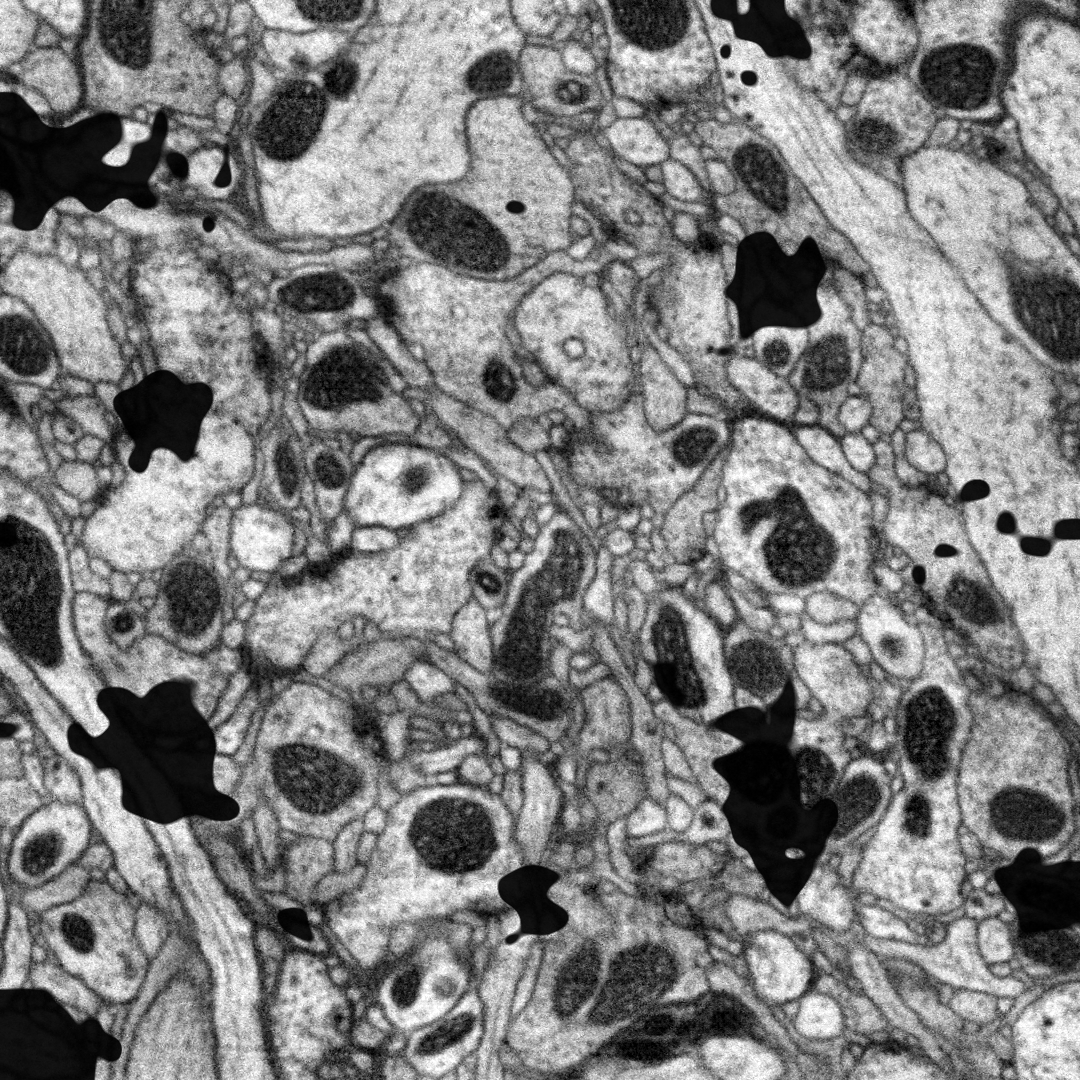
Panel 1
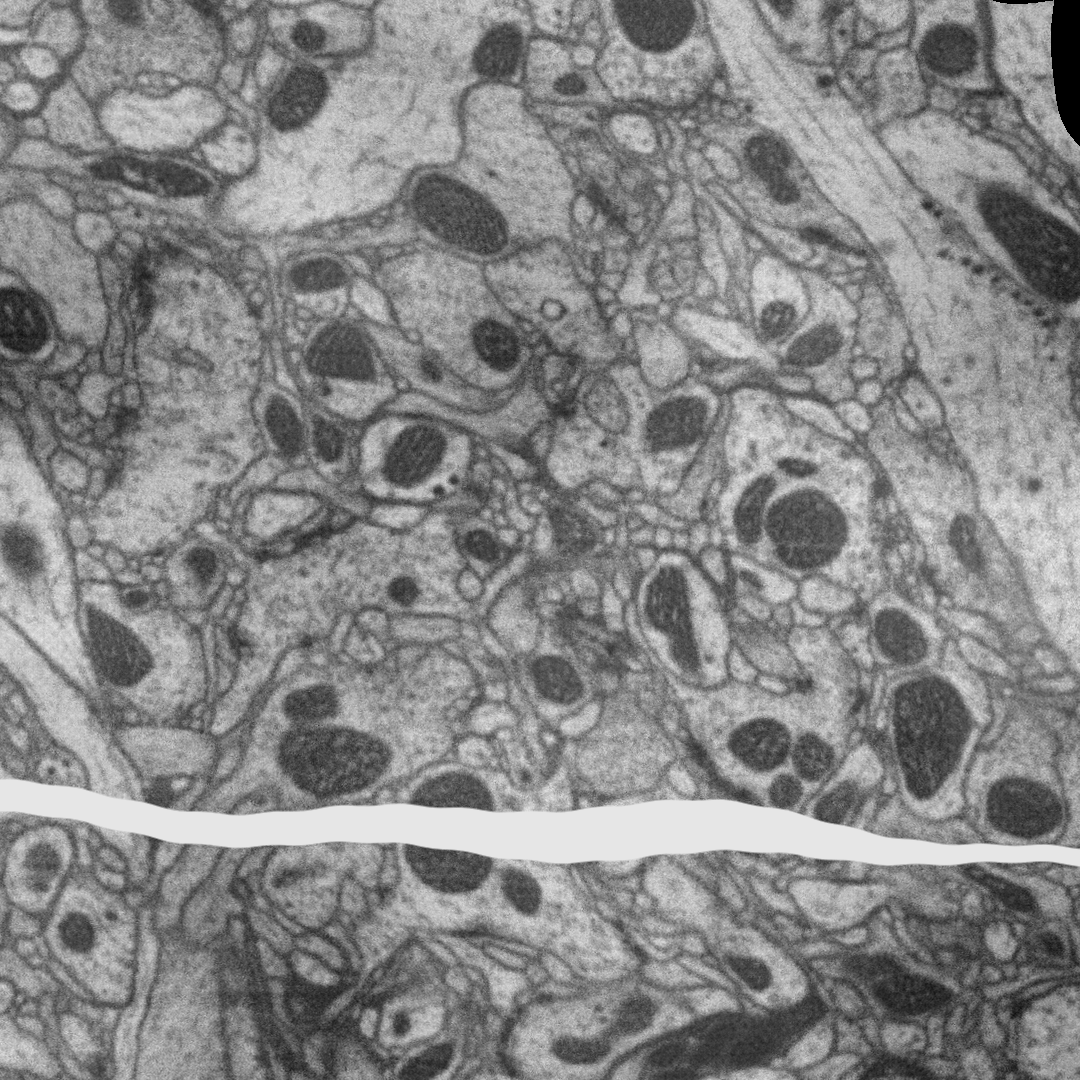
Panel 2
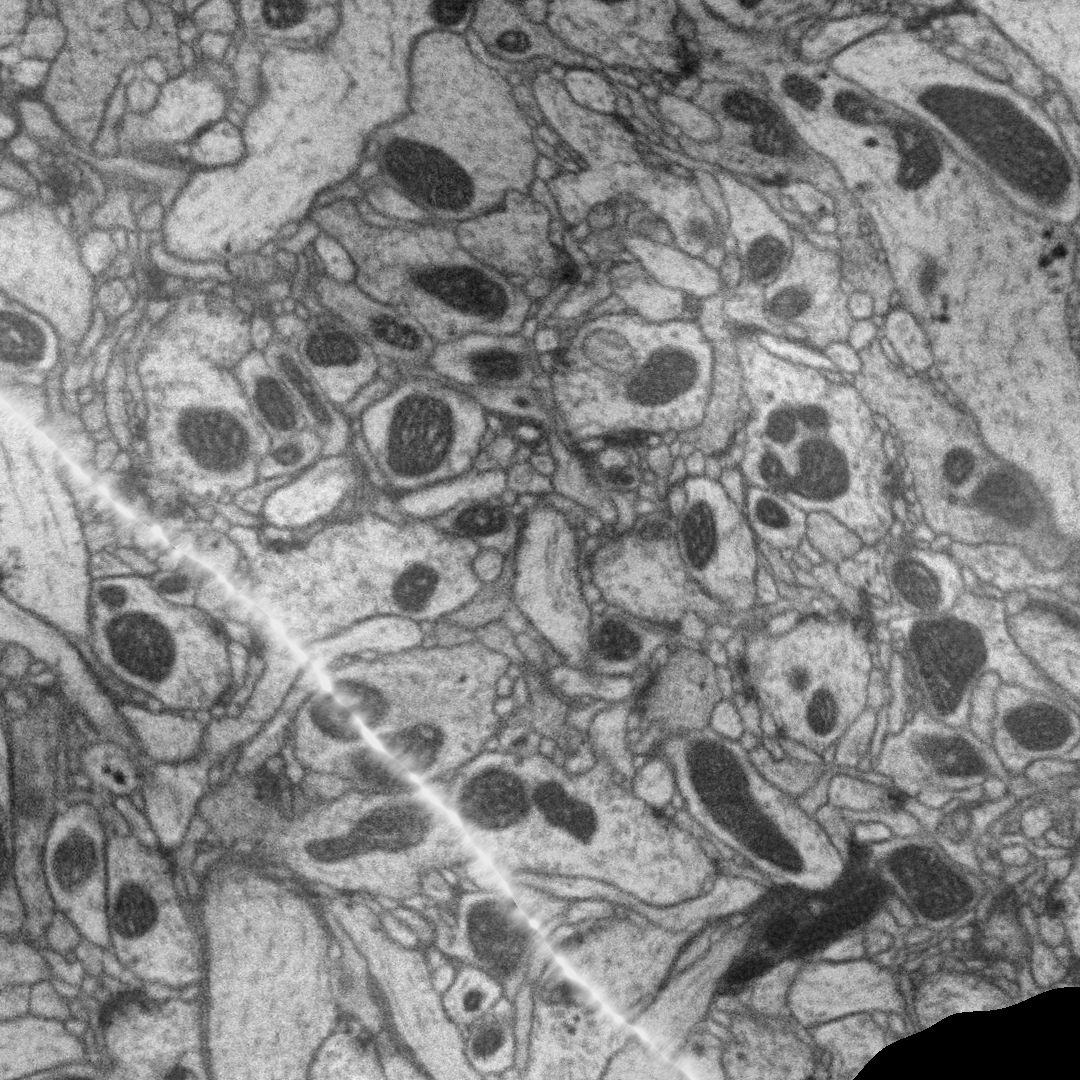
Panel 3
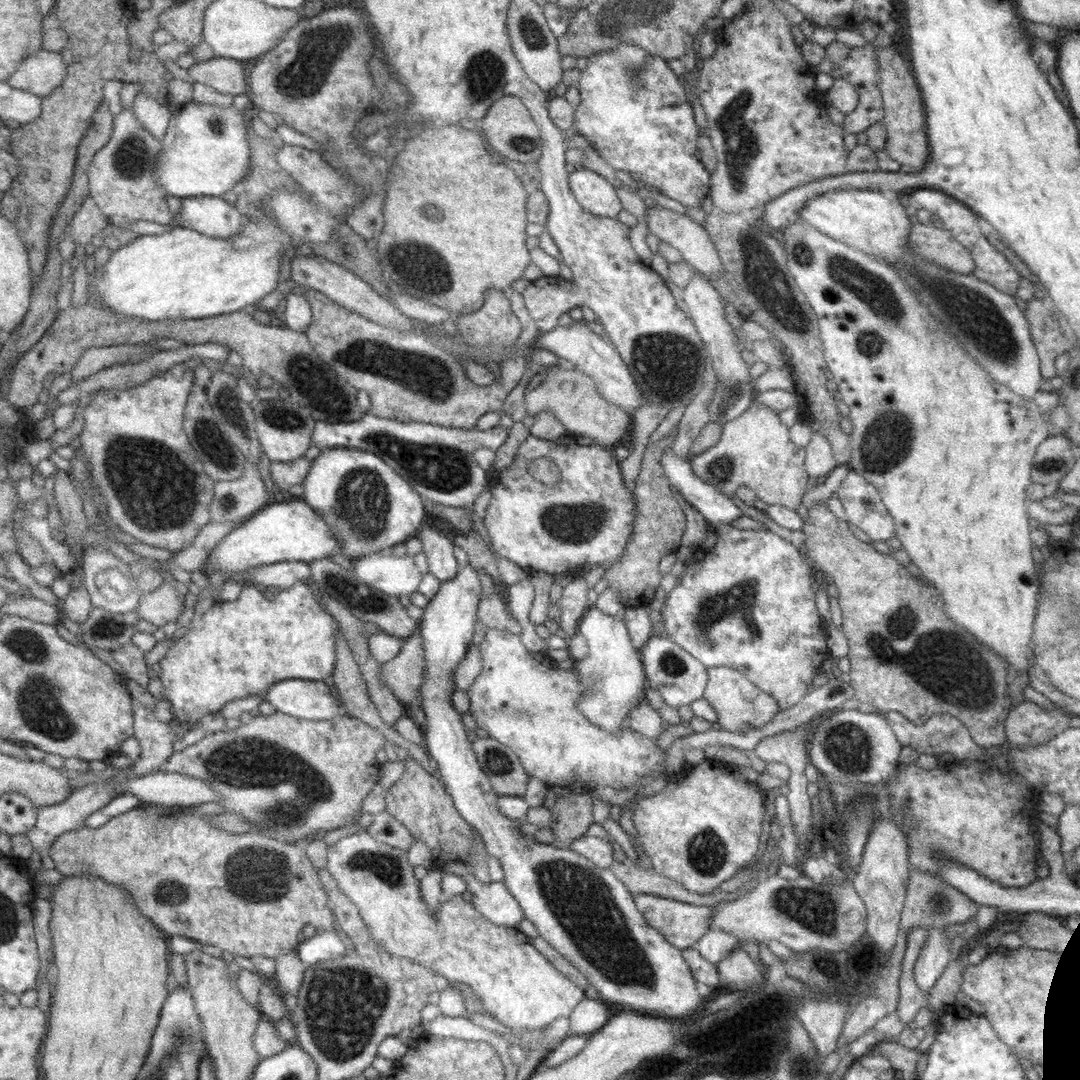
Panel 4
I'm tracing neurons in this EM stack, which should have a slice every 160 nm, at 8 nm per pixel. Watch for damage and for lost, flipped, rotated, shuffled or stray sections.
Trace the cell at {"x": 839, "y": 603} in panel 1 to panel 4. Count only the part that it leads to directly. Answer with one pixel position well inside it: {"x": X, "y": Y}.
{"x": 740, "y": 706}

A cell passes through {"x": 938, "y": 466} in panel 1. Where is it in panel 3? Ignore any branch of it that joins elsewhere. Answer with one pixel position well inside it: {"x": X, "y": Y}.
{"x": 907, "y": 339}

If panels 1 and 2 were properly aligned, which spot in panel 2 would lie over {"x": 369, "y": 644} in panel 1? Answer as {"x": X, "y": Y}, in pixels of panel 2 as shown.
{"x": 370, "y": 617}

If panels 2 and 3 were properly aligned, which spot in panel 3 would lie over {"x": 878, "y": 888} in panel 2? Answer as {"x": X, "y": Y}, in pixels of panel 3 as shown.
{"x": 909, "y": 788}

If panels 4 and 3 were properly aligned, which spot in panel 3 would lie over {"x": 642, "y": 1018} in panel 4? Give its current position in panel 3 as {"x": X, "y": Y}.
{"x": 780, "y": 881}

